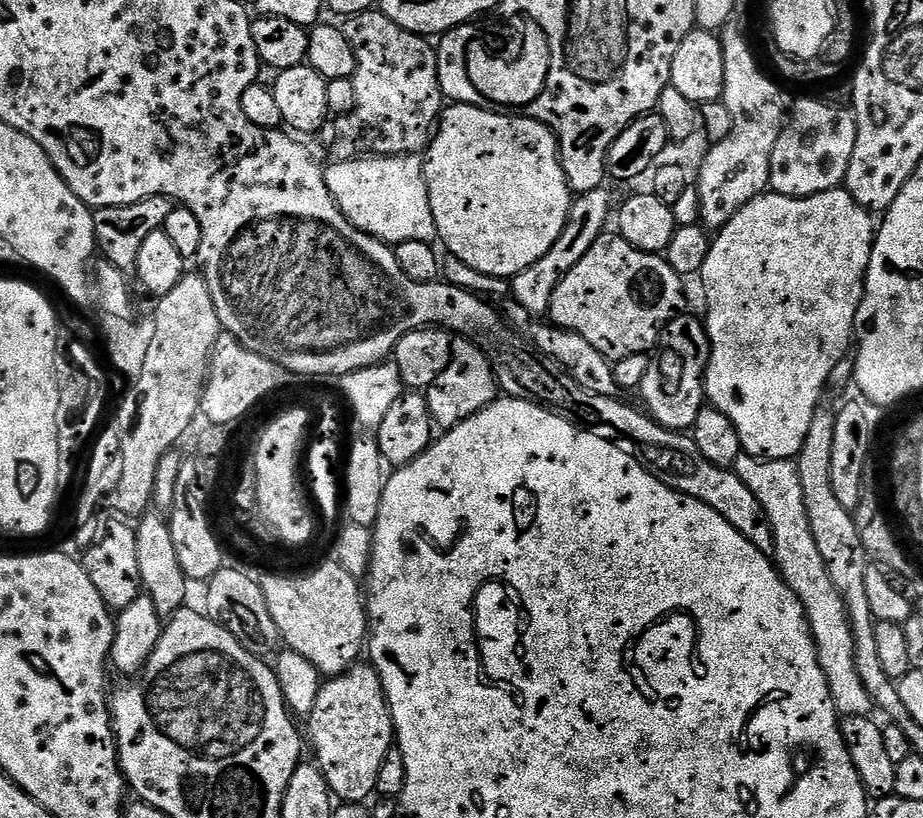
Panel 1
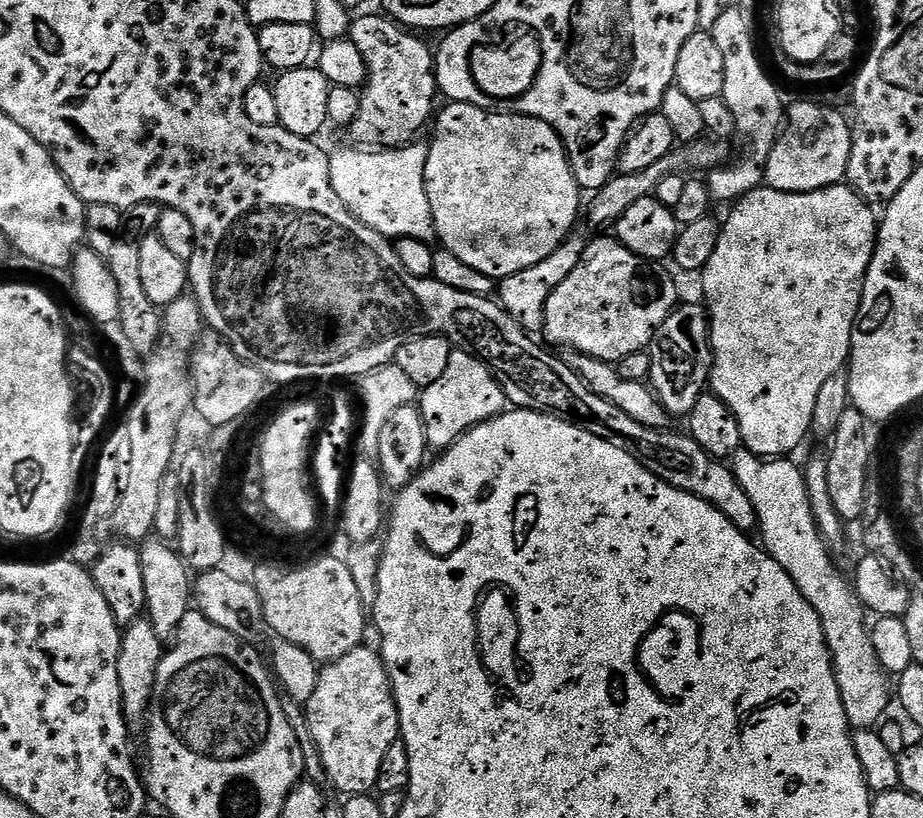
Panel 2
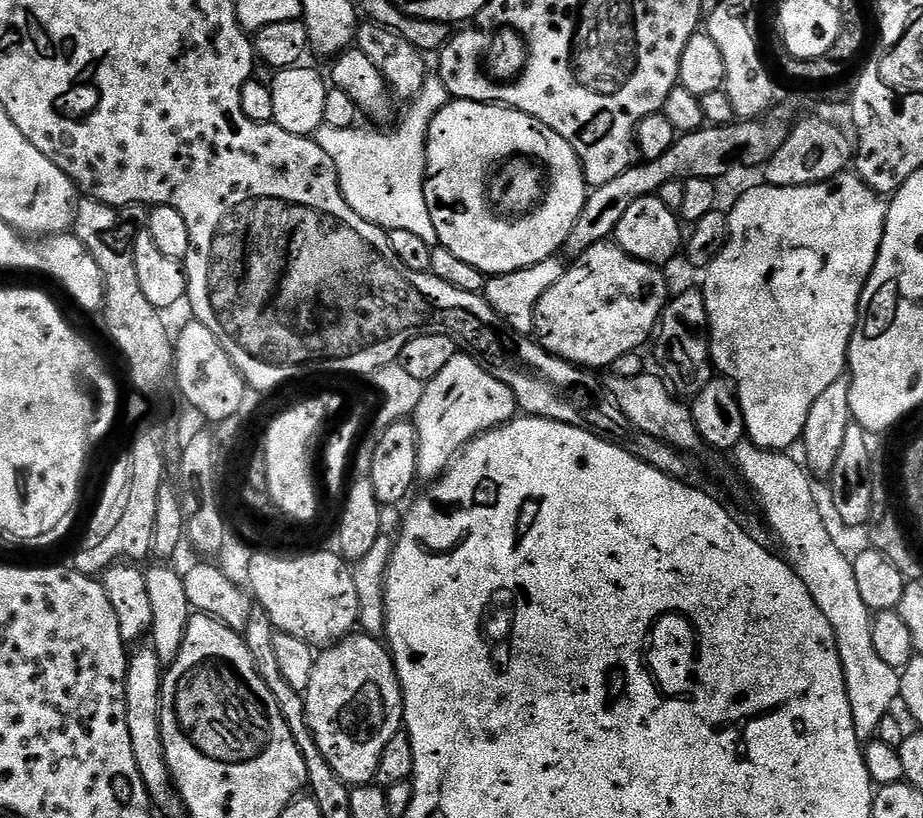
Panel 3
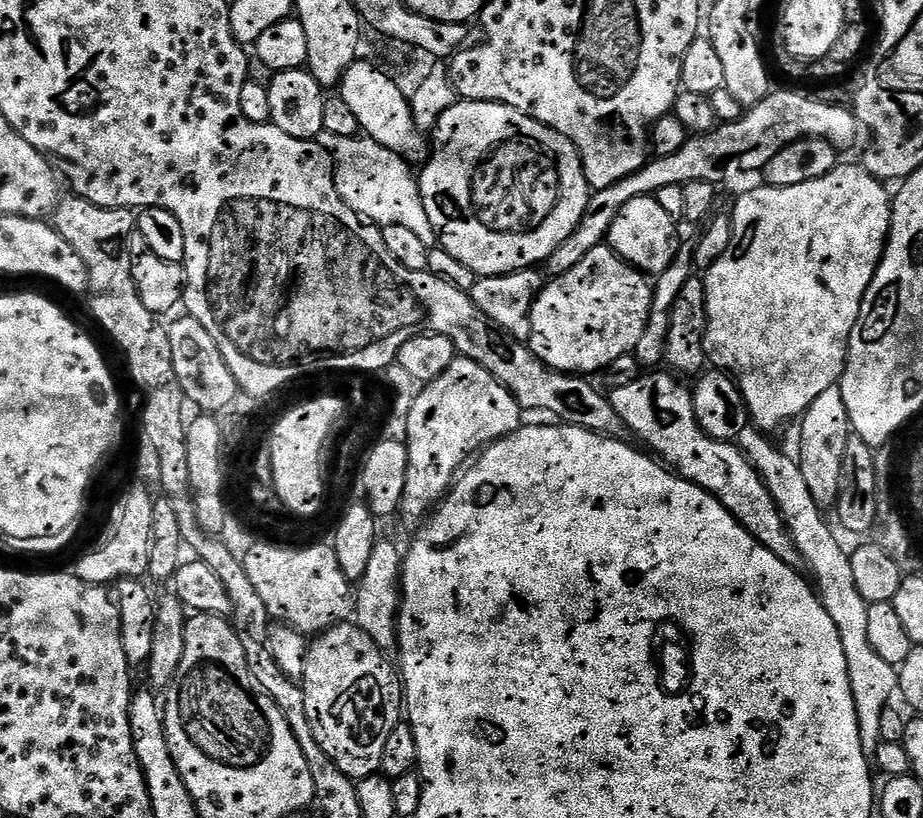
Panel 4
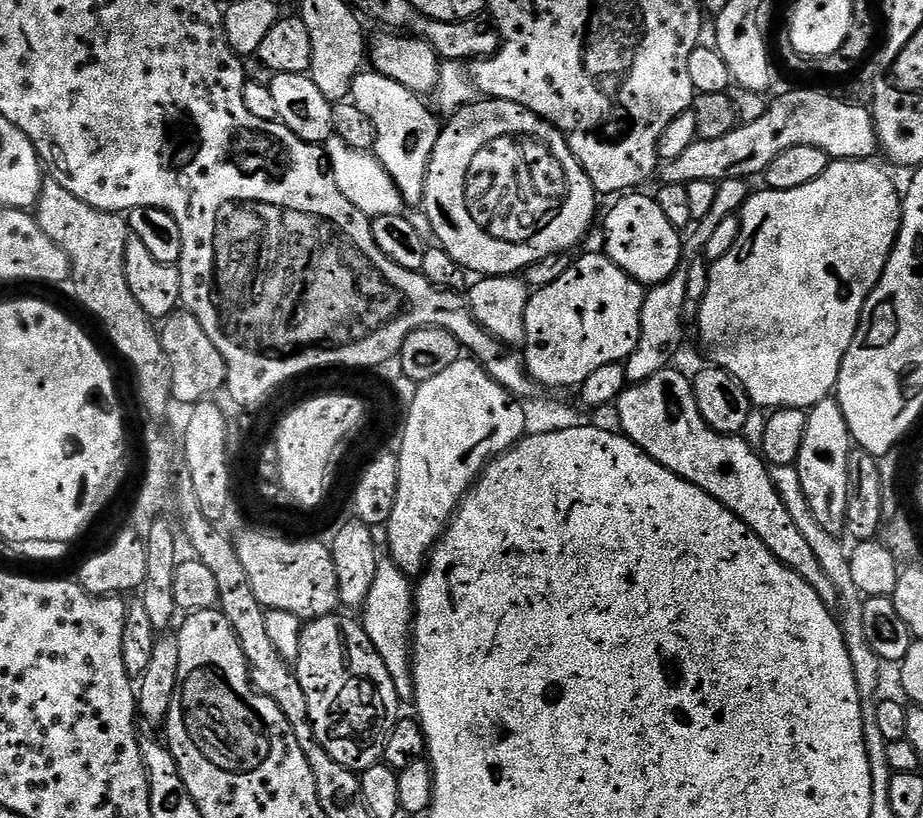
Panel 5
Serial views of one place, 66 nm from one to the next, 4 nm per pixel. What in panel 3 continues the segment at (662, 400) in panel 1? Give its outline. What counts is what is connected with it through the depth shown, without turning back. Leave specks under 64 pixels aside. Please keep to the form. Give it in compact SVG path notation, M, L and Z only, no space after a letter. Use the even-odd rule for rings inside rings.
M703 291L680 292L677 296L675 293L674 298L669 299L654 333L655 344L656 360L661 368L659 371L669 389L677 397L694 397L712 381L714 365L708 330L708 311Z

